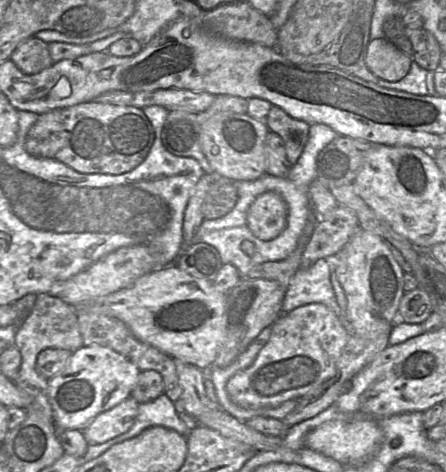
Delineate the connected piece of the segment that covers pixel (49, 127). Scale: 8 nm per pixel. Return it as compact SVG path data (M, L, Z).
M93 101L40 114L24 148L34 157L58 160L80 173L120 175L145 160L154 139L155 132L142 109Z

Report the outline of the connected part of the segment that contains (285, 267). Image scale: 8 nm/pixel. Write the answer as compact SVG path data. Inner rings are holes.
M311 211L304 233L298 240L297 248L289 257L284 260L261 263L252 268L247 276L243 278L273 280L287 290L291 278L300 268L302 253L305 250L316 223L316 213Z

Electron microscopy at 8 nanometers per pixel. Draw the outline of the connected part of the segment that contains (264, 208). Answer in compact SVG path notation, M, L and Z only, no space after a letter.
M275 192L259 195L247 212L247 227L262 241L277 238L287 224L287 205Z

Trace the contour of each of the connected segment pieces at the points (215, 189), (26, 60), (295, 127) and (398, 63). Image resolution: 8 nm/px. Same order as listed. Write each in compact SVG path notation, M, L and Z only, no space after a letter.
M217 176L217 181L209 189L202 205L205 220L213 220L228 214L235 206L238 193L230 180Z
M35 37L22 42L9 60L27 75L39 73L54 64L49 54L48 44Z
M272 106L264 122L270 131L277 133L283 140L287 160L290 166L294 166L307 143L310 125L291 117L278 106Z
M381 38L369 42L365 62L379 79L398 82L409 73L413 59L386 38Z

